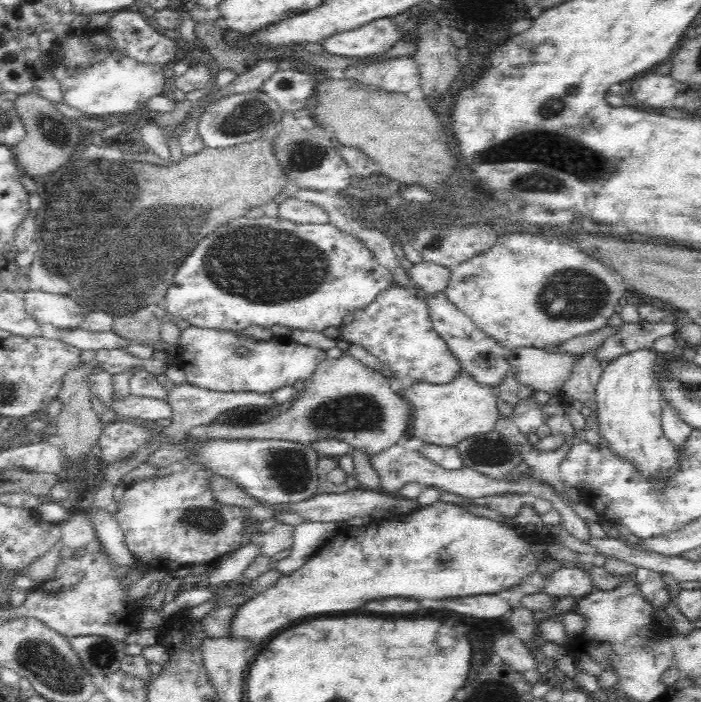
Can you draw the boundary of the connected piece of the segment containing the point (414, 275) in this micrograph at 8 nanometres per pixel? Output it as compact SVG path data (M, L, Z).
M422 261L420 264L414 265L408 275L410 275L412 283L416 283L414 287L420 293L426 294L426 297L430 297L431 294L445 292L452 278L451 272L452 270L439 264Z

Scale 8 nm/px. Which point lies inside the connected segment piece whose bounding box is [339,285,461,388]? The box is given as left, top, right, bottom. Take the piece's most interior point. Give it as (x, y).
(396, 328)

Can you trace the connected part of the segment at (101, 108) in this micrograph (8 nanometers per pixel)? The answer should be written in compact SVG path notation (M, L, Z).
M110 55L104 60L88 67L85 71L80 71L73 76L72 73L66 73L66 65L57 64L53 68L53 76L62 87L64 95L64 103L72 108L81 110L84 115L88 116L106 116L106 115L120 115L139 112L146 103L148 98L156 96L156 94L164 93L164 85L166 79L166 68L158 67L156 65L148 65L138 63L124 55Z

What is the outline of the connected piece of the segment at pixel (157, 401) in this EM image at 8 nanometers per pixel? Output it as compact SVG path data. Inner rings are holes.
M130 395L125 399L116 399L112 400L111 404L112 410L116 413L117 419L127 419L128 417L132 417L133 419L148 419L149 421L157 421L160 419L171 419L174 410L171 407L171 404L166 399L161 398L144 398L139 396Z

